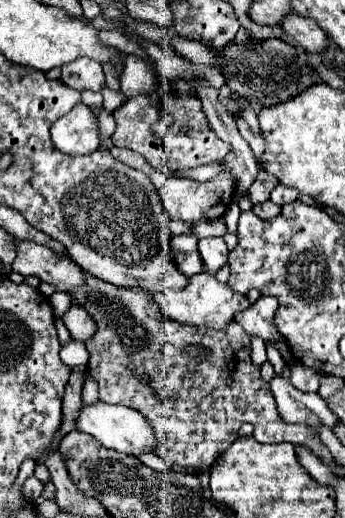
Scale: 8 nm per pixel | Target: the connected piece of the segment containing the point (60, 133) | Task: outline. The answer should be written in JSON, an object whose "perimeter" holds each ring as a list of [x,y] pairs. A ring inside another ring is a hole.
{"perimeter":[[[80,102],[66,116],[58,118],[52,128],[52,142],[64,154],[82,156],[100,148],[98,140],[98,120],[90,108]]]}

